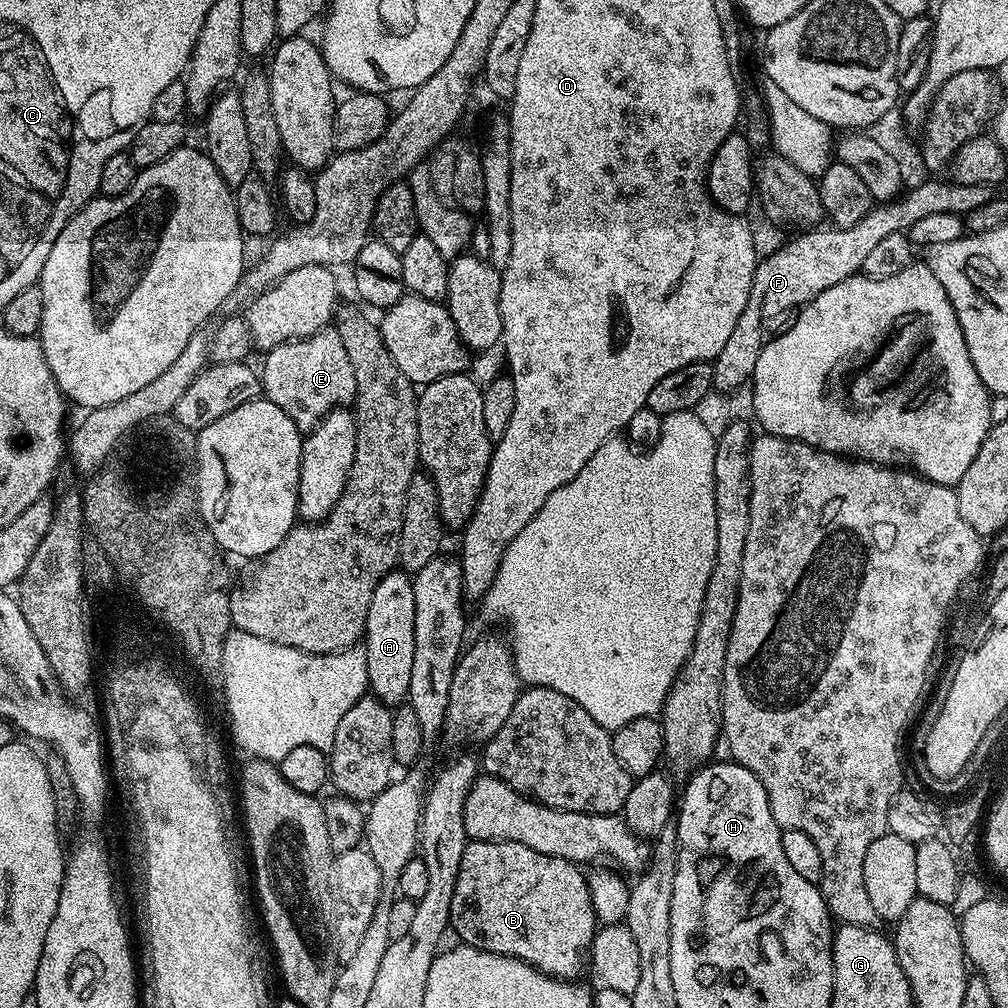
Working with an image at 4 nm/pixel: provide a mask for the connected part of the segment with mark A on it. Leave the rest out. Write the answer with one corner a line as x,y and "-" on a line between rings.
403,570
387,572
382,582
374,586
362,647
366,656
367,691
389,706
405,703
410,673
414,670
414,586
409,573

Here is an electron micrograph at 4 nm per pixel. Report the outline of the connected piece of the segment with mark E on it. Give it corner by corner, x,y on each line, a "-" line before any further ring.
335,327
318,330
305,340
289,340
286,344
274,346
263,356
264,369
261,367
258,372
263,395
274,402
274,406
290,414
290,422
298,426
301,434
316,428
327,412
355,401
354,366
350,366
346,346
342,346
342,338

